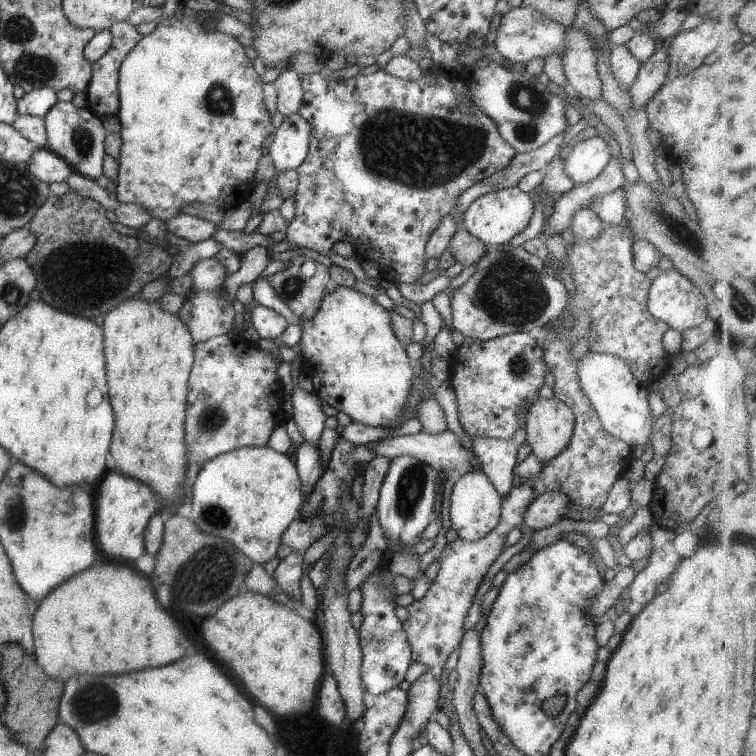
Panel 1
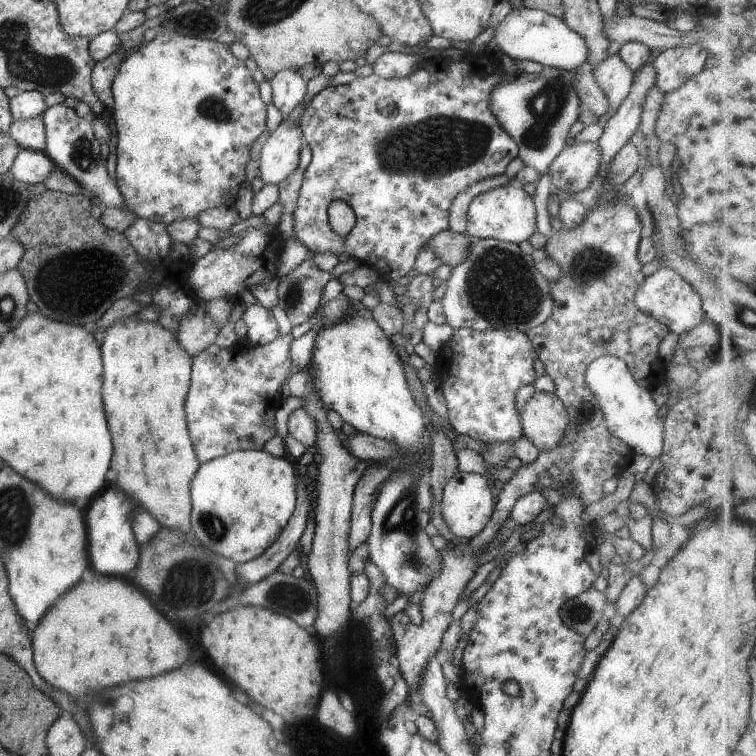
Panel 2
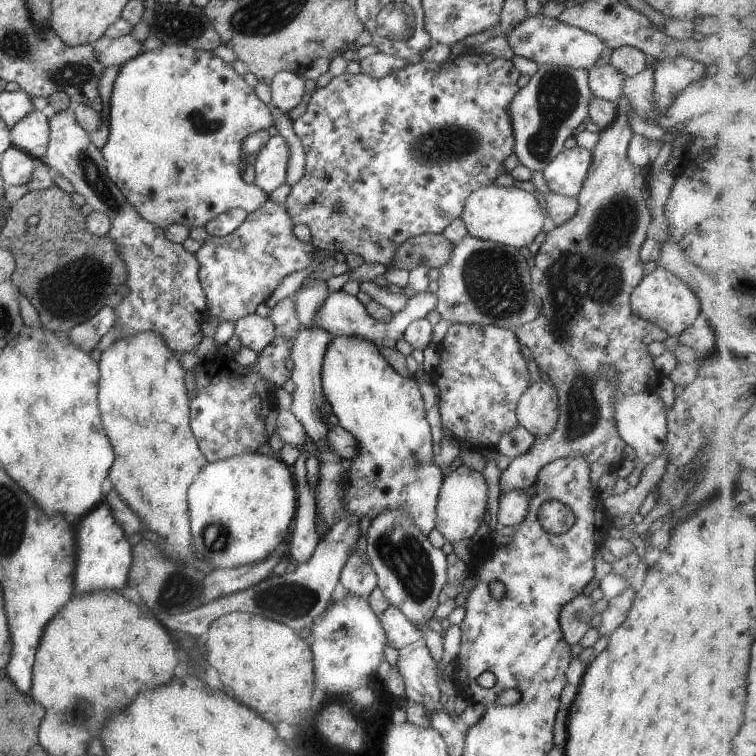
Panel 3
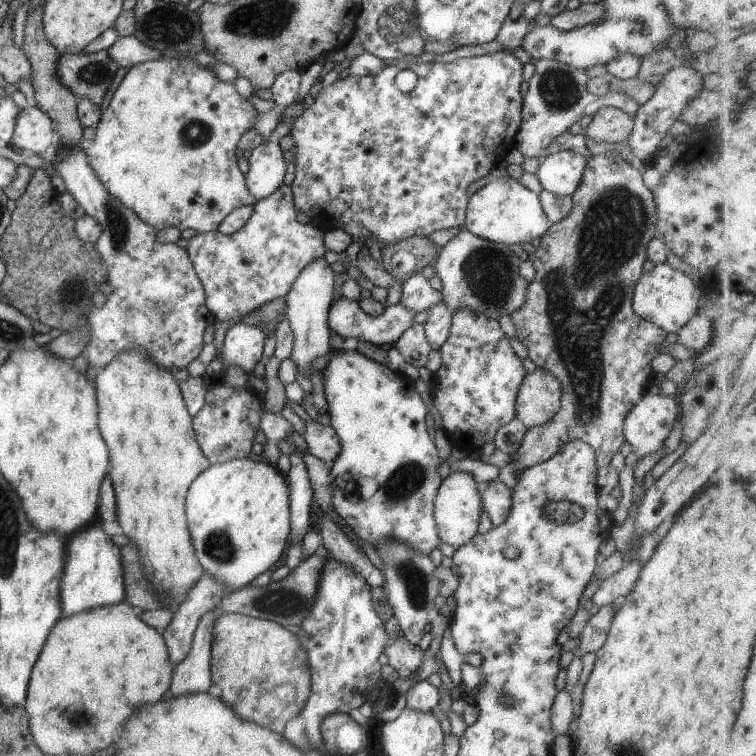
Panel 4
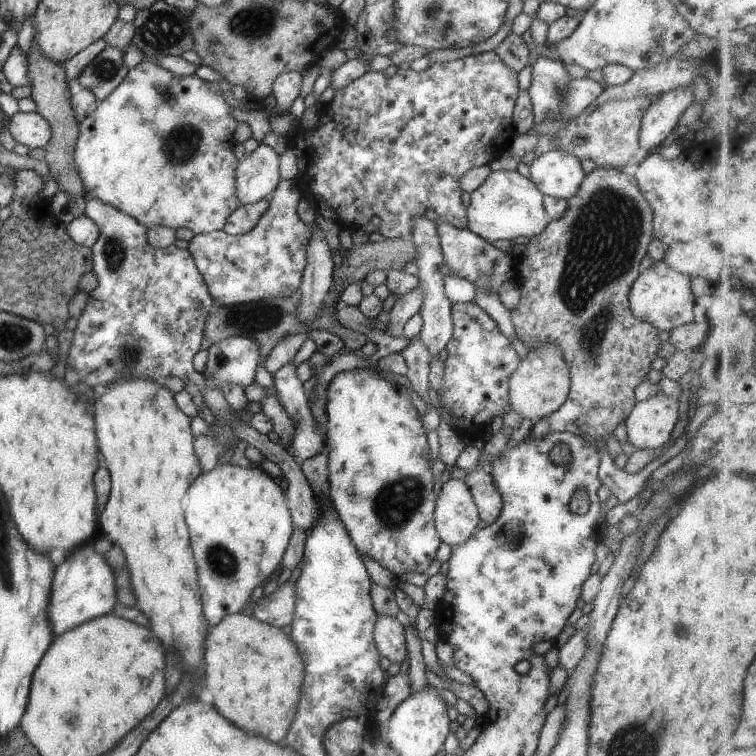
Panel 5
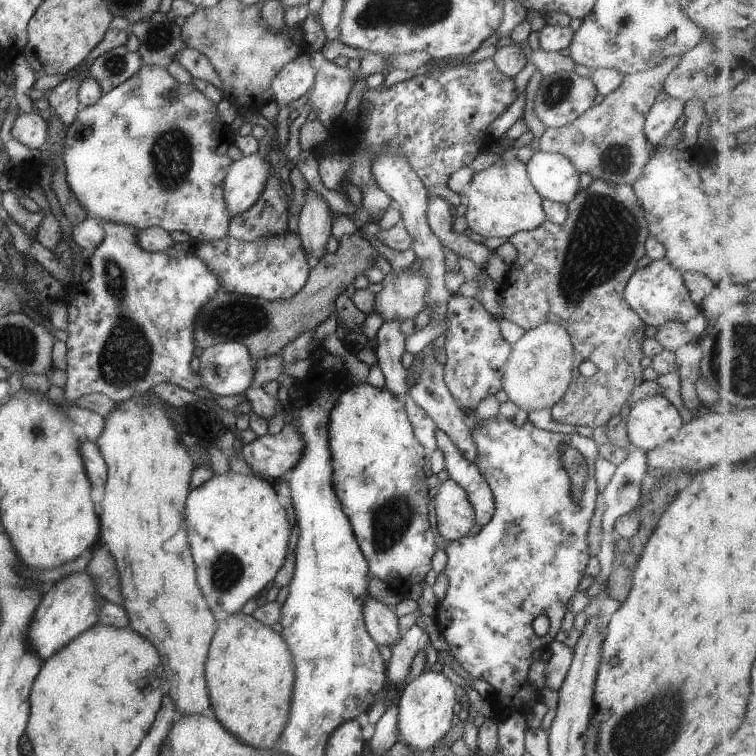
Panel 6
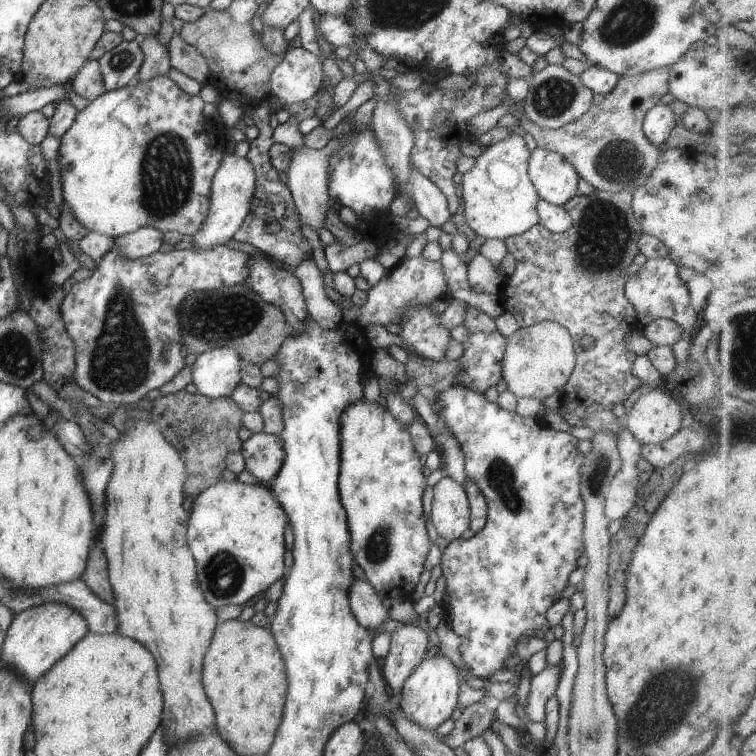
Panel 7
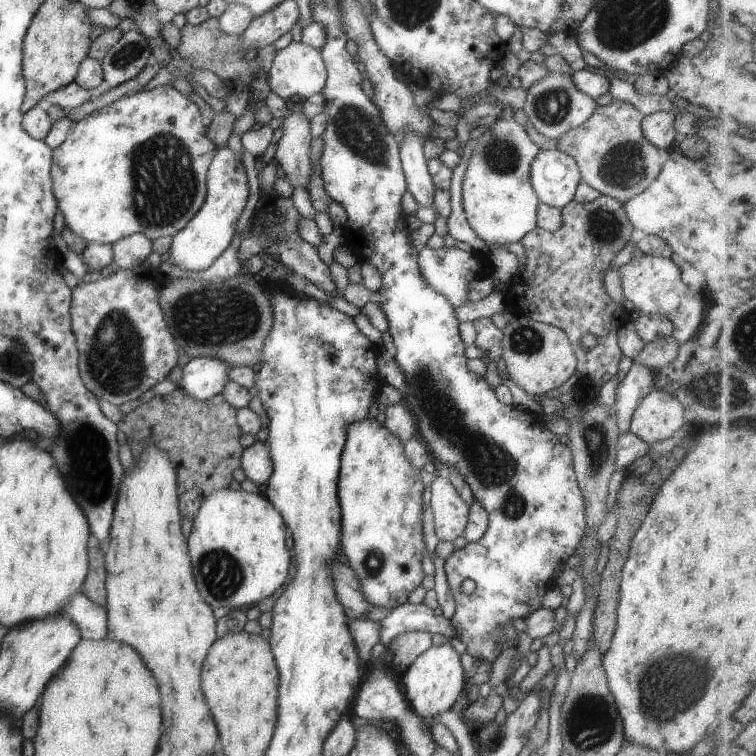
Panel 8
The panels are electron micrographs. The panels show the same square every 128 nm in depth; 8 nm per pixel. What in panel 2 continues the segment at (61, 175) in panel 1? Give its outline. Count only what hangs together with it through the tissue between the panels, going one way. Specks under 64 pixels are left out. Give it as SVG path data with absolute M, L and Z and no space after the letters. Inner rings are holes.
M21 149L15 154L15 162L11 164L9 176L13 180L19 180L23 184L31 185L43 182L51 170L55 170L55 164L43 150Z

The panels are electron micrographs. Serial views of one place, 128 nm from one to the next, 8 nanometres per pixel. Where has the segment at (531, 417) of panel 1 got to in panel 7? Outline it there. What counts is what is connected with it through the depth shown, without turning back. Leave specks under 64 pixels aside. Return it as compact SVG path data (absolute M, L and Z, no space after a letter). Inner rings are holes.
M544 321L519 327L504 340L501 375L507 384L507 391L515 397L530 397L541 401L557 392L562 393L575 365L574 343L563 326Z

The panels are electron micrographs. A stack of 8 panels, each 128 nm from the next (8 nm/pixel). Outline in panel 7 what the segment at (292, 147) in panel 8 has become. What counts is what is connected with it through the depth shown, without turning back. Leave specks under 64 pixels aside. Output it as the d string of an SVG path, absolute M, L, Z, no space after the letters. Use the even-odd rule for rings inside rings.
M339 137L328 140L327 144L319 150L309 148L303 142L301 146L295 146L289 151L289 164L285 170L287 178L285 184L297 207L297 214L299 214L299 222L301 222L302 227L307 226L312 230L324 227L325 214L327 214L327 207L331 202L327 194L327 156L341 146L341 142L337 138Z

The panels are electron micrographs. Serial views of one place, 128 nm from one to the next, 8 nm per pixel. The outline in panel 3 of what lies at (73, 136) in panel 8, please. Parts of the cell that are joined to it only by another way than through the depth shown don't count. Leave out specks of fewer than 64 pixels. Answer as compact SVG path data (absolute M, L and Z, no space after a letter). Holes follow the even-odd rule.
M161 44L160 47L150 51L141 52L137 56L124 62L114 79L109 101L109 121L108 136L103 148L100 149L101 156L105 160L105 169L111 182L117 186L124 199L135 208L135 212L147 222L164 229L167 225L177 223L191 229L195 226L204 226L207 220L217 216L225 210L239 208L247 214L255 212L263 202L268 199L268 195L259 190L253 184L247 184L239 174L239 162L242 160L241 144L249 134L257 130L265 130L269 126L274 126L275 118L268 111L268 105L264 104L249 88L243 80L243 76L233 70L231 63L223 62L221 58L215 58L209 50L195 50L191 46L175 46L175 44Z

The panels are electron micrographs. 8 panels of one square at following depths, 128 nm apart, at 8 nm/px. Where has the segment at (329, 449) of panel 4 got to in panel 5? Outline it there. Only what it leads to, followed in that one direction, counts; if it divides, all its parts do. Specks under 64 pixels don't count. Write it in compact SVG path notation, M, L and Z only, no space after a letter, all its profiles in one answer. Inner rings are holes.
M286 362L283 366L280 366L273 374L273 386L275 387L275 394L277 399L281 402L283 410L287 412L287 416L290 416L295 430L293 431L293 440L291 440L291 454L298 463L303 460L317 456L323 445L325 444L325 430L323 426L317 424L309 412L308 401L306 398L308 385L305 385L297 378L295 374L296 366L293 366L293 362Z

